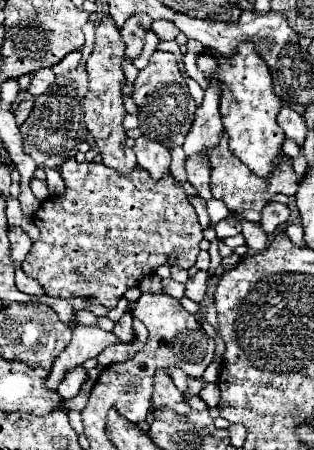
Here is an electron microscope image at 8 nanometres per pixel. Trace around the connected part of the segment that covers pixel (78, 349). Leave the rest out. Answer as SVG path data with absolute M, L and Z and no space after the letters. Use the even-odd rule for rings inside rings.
M78 325L72 333L72 341L54 361L54 367L50 371L50 377L46 379L46 385L50 385L50 389L56 389L58 381L62 381L62 377L66 375L66 369L72 369L74 365L82 365L86 359L98 357L106 347L116 343L118 343L118 337L114 333L108 333L100 327Z

